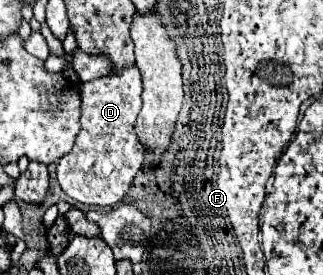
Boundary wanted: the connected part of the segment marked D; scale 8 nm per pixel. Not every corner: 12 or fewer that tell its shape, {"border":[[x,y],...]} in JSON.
{"border":[[136,64],[82,84],[82,128],[56,166],[66,196],[114,206],[146,146]]}

